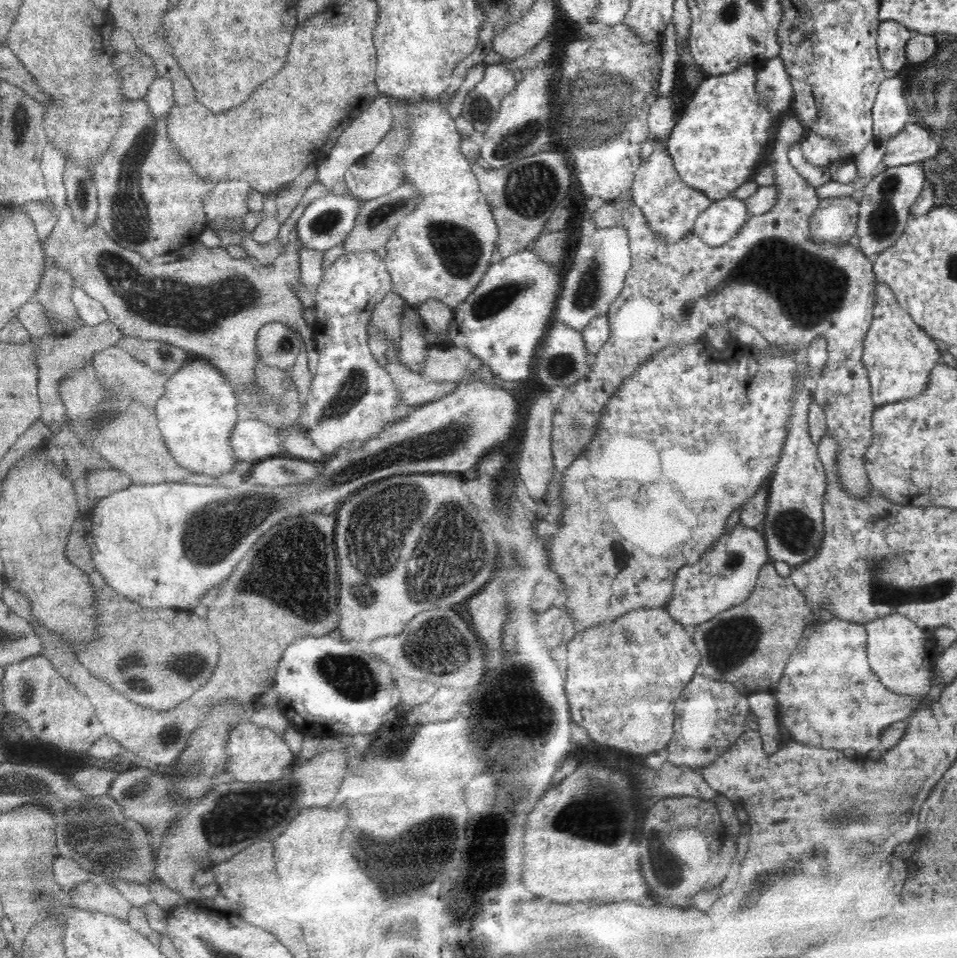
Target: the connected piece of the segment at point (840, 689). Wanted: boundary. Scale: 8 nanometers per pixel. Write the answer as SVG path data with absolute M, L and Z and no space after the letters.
M832 617L822 623L810 624L803 632L804 640L792 652L786 672L773 691L780 722L790 734L790 740L841 751L854 749L858 754L879 748L882 731L896 721L908 719L923 696L900 696L880 682L868 663L864 625Z

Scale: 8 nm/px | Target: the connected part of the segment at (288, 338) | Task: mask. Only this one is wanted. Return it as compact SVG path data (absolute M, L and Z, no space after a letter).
M281 322L265 324L256 335L257 360L272 368L291 368L301 347L297 331Z

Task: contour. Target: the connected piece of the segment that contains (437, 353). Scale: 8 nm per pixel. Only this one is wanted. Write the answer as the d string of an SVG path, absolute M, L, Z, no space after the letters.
M456 345L432 346L424 370L420 374L430 381L459 382L466 374L478 370L482 360L468 347Z

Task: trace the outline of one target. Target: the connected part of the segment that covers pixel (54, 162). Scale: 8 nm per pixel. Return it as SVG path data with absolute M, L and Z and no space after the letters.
M48 142L48 146L44 148L42 154L42 170L44 170L44 178L46 178L46 186L48 186L48 196L50 202L58 208L64 208L66 204L66 190L64 190L64 154L62 150L58 150L52 142Z

